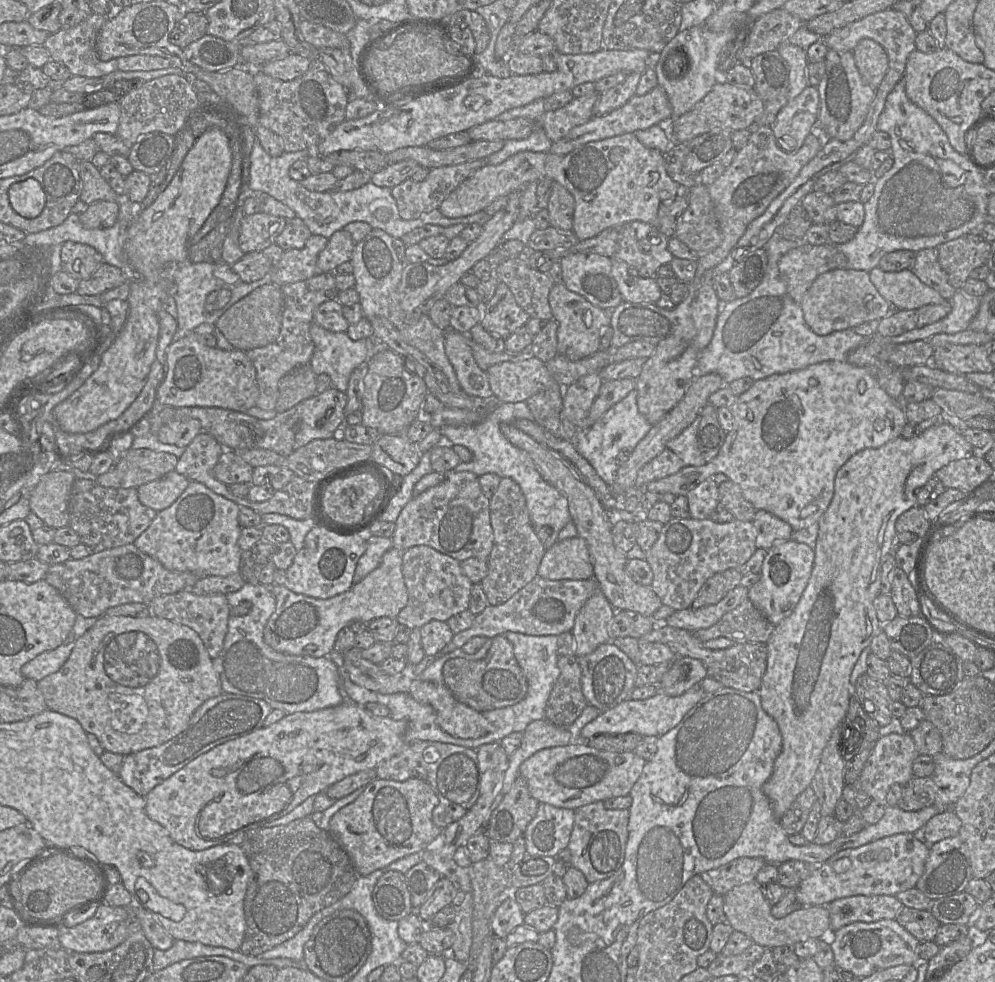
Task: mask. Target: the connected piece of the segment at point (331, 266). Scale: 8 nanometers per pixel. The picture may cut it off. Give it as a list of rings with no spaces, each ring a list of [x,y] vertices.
[[[344,229],[336,231],[329,239],[326,247],[319,253],[315,267],[315,275],[333,272],[340,264],[351,261],[355,242]]]

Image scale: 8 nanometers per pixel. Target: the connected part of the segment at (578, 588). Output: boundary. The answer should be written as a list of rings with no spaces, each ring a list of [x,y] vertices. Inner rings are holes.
[[[537,575],[503,604],[488,605],[481,613],[475,615],[471,627],[454,634],[451,642],[438,656],[462,648],[475,636],[492,639],[505,632],[533,636],[559,636],[562,633],[571,632],[580,609],[598,589],[599,586],[594,577],[586,580],[548,580]]]

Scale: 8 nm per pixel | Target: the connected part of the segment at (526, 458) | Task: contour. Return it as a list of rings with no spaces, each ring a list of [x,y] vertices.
[[[525,401],[502,402],[498,407],[488,412],[486,417],[477,424],[442,427],[440,429],[442,438],[437,445],[452,448],[454,444],[459,444],[472,452],[473,459],[470,462],[460,463],[453,471],[469,471],[478,477],[487,473],[494,473],[501,478],[513,479],[520,486],[525,496],[528,513],[535,531],[541,527],[550,528],[550,536],[544,542],[544,547],[547,550],[558,539],[560,531],[572,521],[572,517],[567,498],[542,478],[531,456],[526,451],[513,445],[502,433],[501,423],[514,424],[518,419],[534,421],[534,416],[527,403]]]

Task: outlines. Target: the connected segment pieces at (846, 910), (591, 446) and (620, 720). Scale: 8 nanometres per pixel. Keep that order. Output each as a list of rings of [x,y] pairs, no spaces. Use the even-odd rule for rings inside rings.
[[[855,895],[825,905],[829,912],[832,931],[854,922],[896,919],[903,906],[893,895]]]
[[[634,389],[622,401],[611,407],[592,426],[578,431],[578,436],[573,442],[579,454],[592,465],[608,486],[612,486],[619,469],[618,455],[622,451],[631,453],[647,435],[651,427],[652,425],[638,410],[637,390]]]
[[[696,685],[680,696],[671,697],[662,692],[644,699],[628,699],[617,706],[602,712],[581,730],[580,739],[588,739],[599,734],[637,733],[645,736],[662,736],[677,726],[687,712],[693,708],[705,695],[701,685]]]

